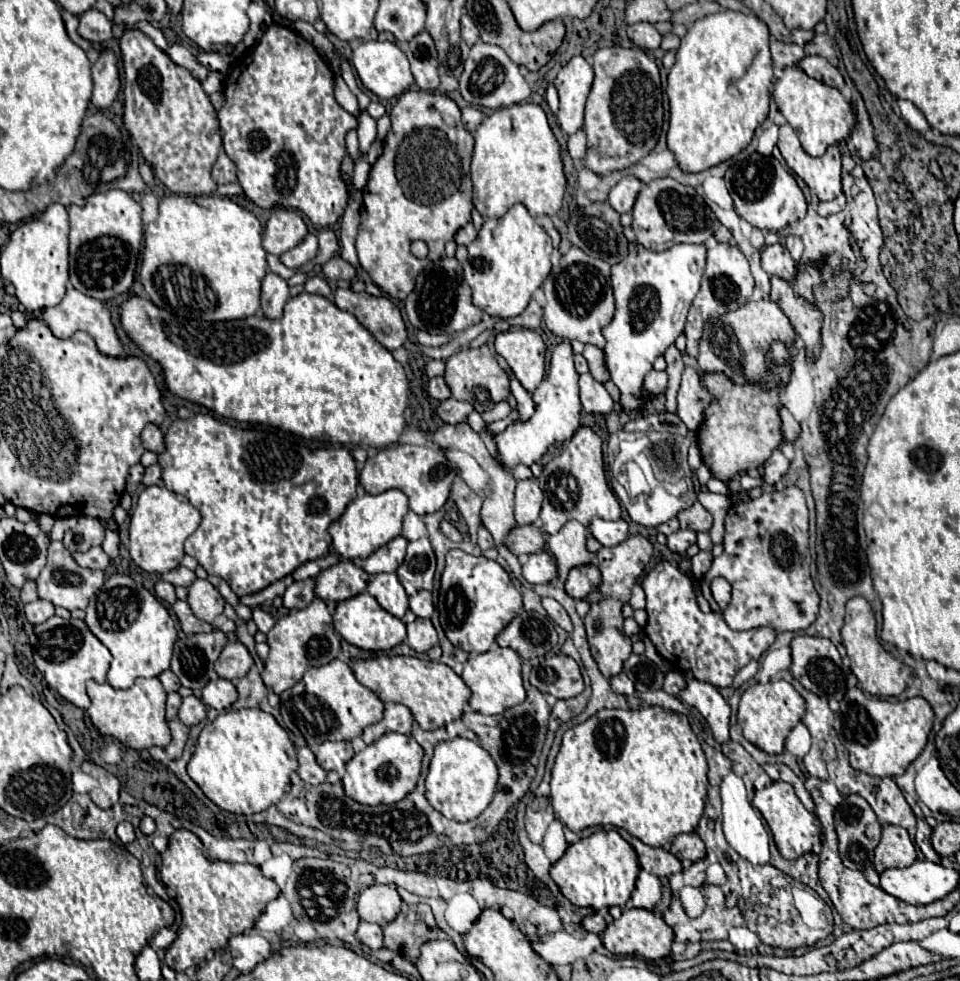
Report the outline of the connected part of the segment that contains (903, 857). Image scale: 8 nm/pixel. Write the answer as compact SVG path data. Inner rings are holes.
M885 827L879 845L875 847L873 865L877 873L887 867L909 867L917 859L915 845L909 839L909 833L903 827Z

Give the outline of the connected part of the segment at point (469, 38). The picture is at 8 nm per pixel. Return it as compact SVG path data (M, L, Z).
M467 13L461 17L461 35L463 35L463 39L465 39L465 43L467 43L469 47L479 41L479 31L477 31L473 19L471 19Z

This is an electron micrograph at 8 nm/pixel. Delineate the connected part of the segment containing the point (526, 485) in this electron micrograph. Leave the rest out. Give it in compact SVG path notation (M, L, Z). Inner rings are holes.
M535 479L519 481L515 491L515 521L519 525L535 523L541 511L543 493L539 491L539 485Z

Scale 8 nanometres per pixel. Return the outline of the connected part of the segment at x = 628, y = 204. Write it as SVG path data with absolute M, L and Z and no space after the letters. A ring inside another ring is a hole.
M627 175L623 177L611 191L609 191L609 203L617 213L629 213L637 193L641 191L641 181L635 175Z

